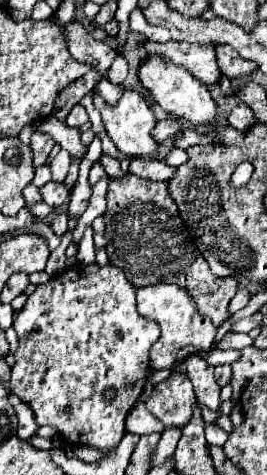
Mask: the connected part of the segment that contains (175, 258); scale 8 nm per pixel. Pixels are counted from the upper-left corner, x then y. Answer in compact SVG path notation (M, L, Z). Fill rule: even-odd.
M126 174L120 180L110 180L108 208L106 208L106 252L110 262L124 270L126 278L134 286L150 286L170 282L188 288L198 310L208 316L214 326L220 326L228 318L228 302L238 290L238 280L218 278L210 272L206 260L190 240L188 230L182 224L178 208L168 194L168 182L142 180ZM114 228L114 248L112 248Z

